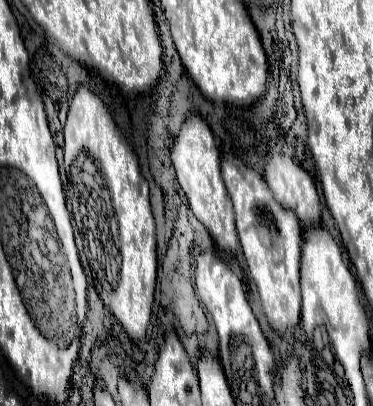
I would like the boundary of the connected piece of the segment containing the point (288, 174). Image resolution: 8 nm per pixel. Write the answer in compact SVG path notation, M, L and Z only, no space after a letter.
M276 153L268 159L264 179L270 185L276 201L292 209L304 227L320 221L320 197L312 177L294 163L292 157Z

